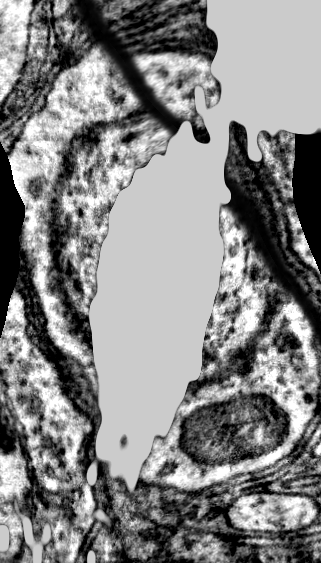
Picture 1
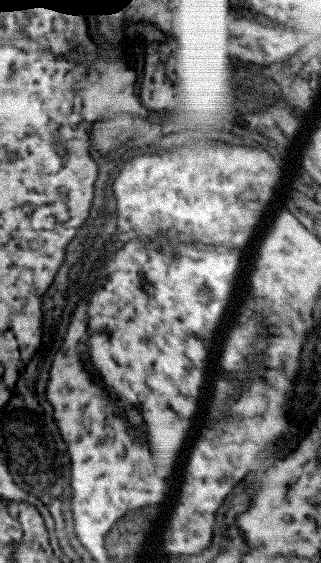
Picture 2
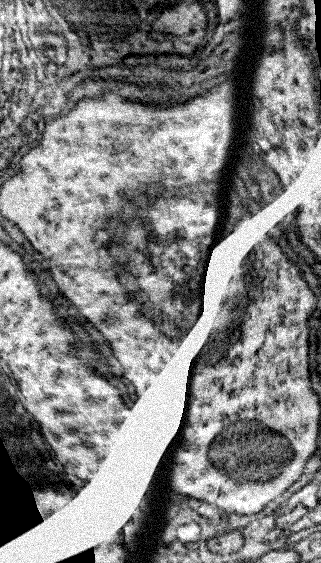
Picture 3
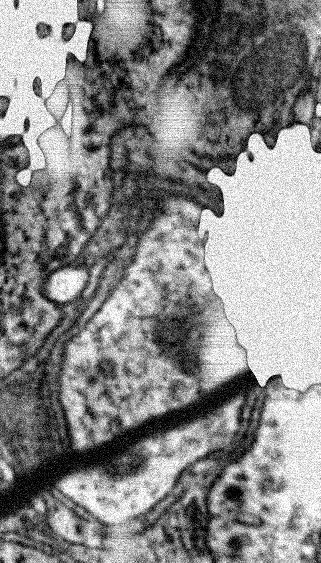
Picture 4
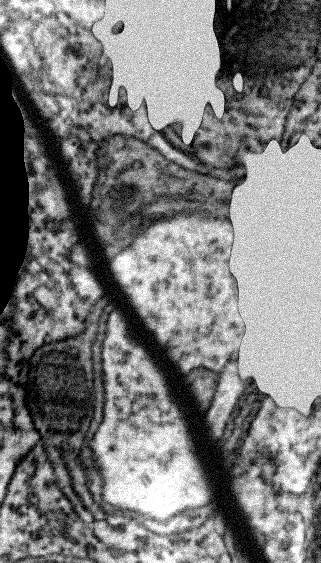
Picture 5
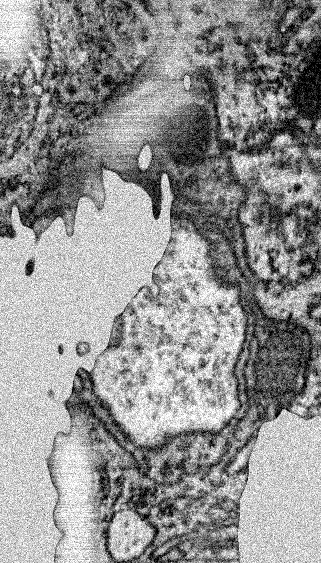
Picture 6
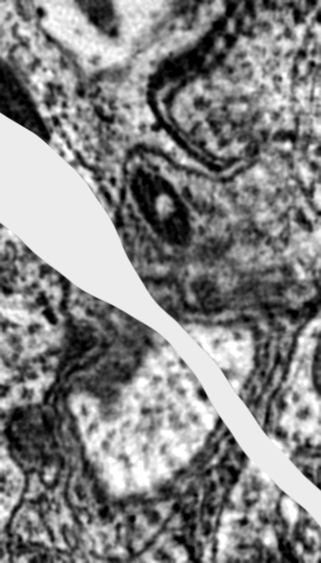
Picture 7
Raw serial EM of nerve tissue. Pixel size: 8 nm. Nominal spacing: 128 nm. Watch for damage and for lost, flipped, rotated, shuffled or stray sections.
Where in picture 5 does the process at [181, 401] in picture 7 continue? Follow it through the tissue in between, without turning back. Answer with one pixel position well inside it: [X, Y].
[195, 292]

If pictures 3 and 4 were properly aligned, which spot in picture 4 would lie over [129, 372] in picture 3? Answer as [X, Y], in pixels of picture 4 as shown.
[244, 407]

